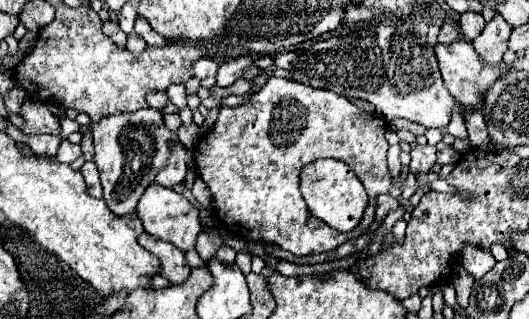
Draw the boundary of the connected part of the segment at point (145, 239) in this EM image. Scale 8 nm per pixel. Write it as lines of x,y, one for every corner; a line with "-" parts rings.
147,233
139,235
139,245
145,247
149,253
153,253
159,261
161,261
161,275
167,277
171,283
183,283
183,279
187,279
191,267
183,255
183,251
179,251
175,245
155,239

